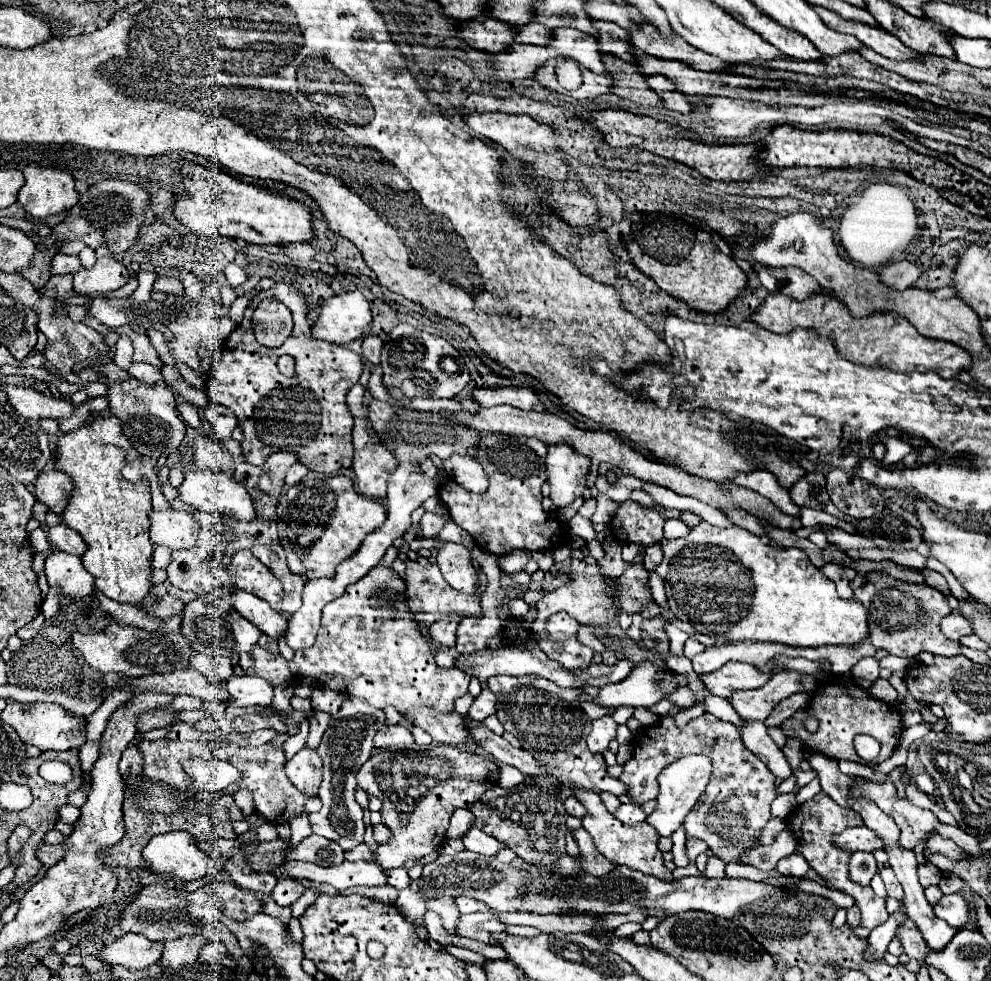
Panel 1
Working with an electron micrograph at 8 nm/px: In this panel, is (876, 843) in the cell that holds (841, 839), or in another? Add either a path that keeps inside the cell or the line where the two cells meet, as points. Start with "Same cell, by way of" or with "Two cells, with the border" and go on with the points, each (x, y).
Same cell, by way of (854, 841)

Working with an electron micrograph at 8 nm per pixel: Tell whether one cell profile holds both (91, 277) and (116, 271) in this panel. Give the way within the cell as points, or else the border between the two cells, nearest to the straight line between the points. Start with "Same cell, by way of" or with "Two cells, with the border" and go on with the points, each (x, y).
Same cell, by way of (103, 273)

